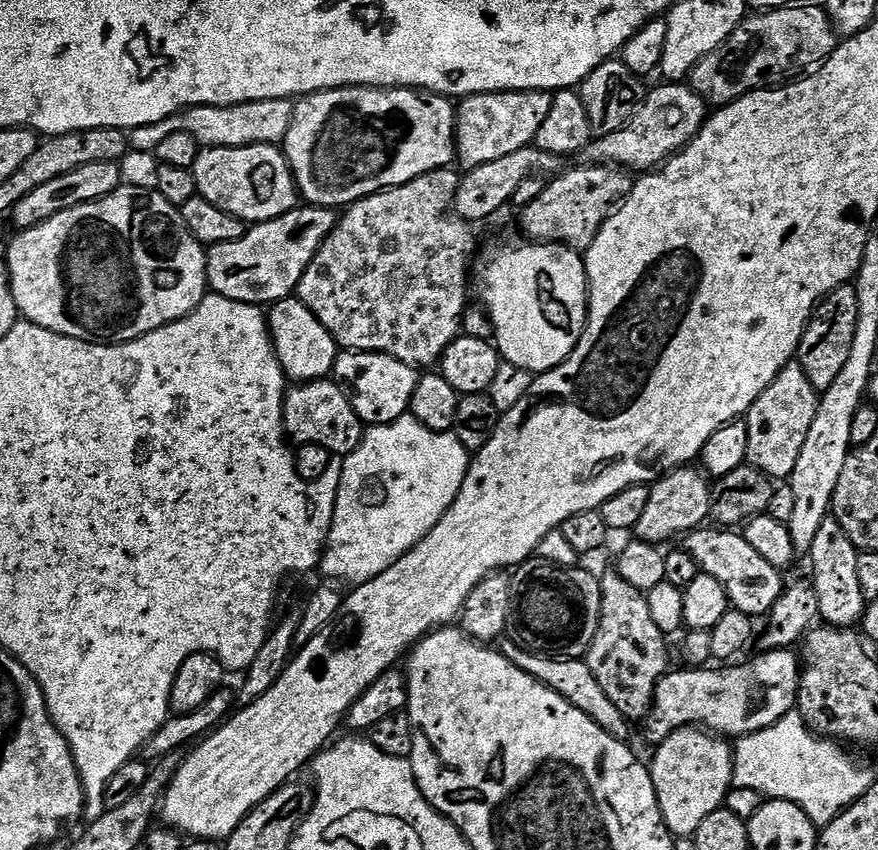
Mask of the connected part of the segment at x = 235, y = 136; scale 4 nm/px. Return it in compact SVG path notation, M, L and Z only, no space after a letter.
M270 98L230 106L194 106L188 108L186 130L194 134L201 148L237 148L255 144L283 145L289 139L292 123L296 120L296 108L292 100Z

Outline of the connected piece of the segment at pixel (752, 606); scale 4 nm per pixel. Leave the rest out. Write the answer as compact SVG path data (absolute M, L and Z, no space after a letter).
M724 534L728 536L704 536L700 540L700 552L698 551L698 563L703 572L718 578L726 590L731 607L738 612L745 612L746 615L753 618L759 618L760 615L771 613L772 608L785 595L784 580L781 569L772 565L771 559L764 556L747 540L744 536L732 536L736 534Z

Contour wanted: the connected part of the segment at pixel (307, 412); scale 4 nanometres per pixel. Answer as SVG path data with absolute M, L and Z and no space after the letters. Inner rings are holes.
M325 378L300 382L285 391L284 431L293 445L326 446L333 457L343 458L349 456L362 442L366 425L358 418L343 387L335 379Z

